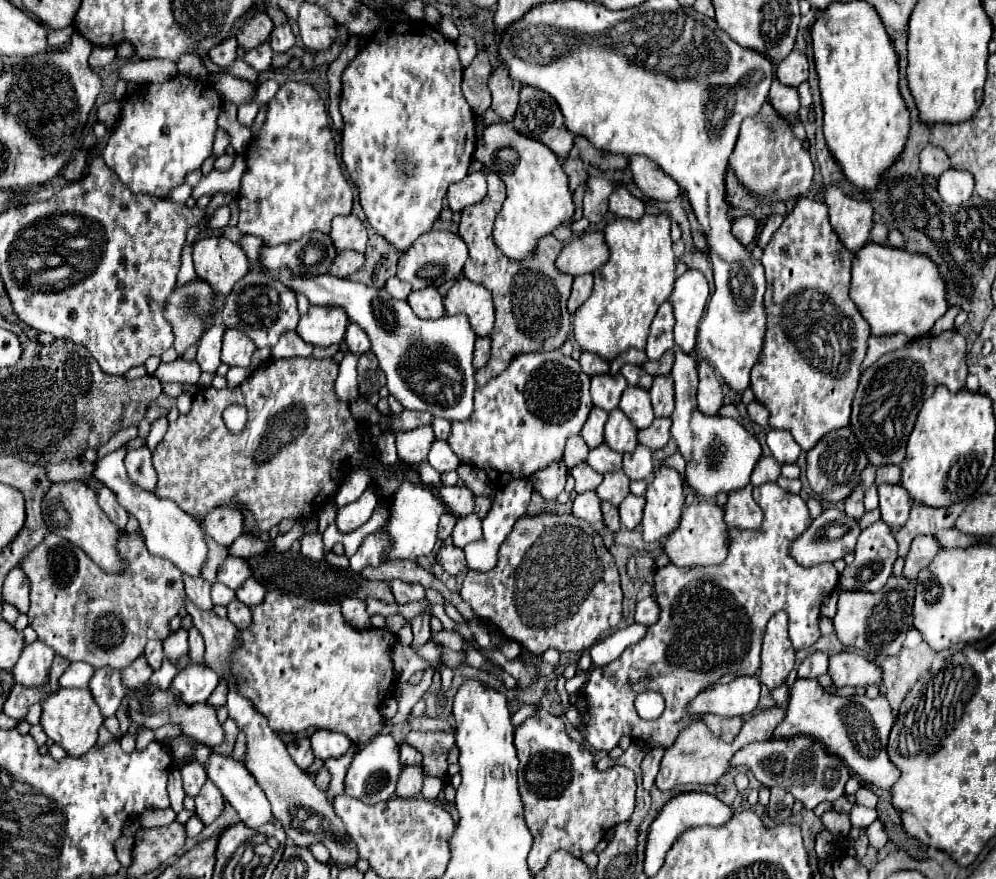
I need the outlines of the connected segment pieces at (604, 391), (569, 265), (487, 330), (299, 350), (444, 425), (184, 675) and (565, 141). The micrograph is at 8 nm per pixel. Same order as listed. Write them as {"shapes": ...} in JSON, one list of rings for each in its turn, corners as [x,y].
{"shapes":[[[[600,374],[600,376],[592,376],[592,386],[590,386],[590,396],[596,408],[602,408],[606,412],[612,412],[618,408],[620,396],[626,388],[626,380],[624,376],[616,374]]],[[[586,232],[582,238],[574,238],[562,248],[556,266],[572,276],[582,276],[604,266],[608,258],[610,258],[610,248],[604,242],[604,234]]],[[[460,276],[456,284],[448,290],[444,298],[444,308],[448,316],[466,314],[476,336],[482,338],[492,334],[494,306],[492,306],[492,296],[484,286]]],[[[284,332],[278,344],[272,348],[272,358],[292,358],[292,356],[312,356],[314,346],[304,342],[296,332]]],[[[434,418],[434,422],[432,422],[432,428],[434,428],[434,434],[436,434],[436,438],[438,438],[438,440],[442,440],[442,442],[448,442],[448,438],[450,438],[450,432],[452,432],[452,426],[450,426],[450,422],[448,422],[448,420]]],[[[188,664],[184,670],[176,674],[172,688],[182,696],[186,704],[200,704],[208,700],[218,682],[220,676],[214,674],[210,668],[202,664]]],[[[528,86],[520,92],[512,126],[522,136],[546,144],[558,158],[566,158],[574,146],[574,136],[566,130],[558,104],[546,92]]]]}

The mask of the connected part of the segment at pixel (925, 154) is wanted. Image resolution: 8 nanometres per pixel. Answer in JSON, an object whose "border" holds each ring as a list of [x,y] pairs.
{"border":[[[928,144],[928,146],[920,152],[920,172],[922,172],[924,176],[938,178],[938,176],[942,176],[948,168],[950,168],[948,156],[944,156],[944,152],[940,152],[940,148]]]}

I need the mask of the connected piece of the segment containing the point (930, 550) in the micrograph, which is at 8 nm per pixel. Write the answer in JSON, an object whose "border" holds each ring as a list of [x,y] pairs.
{"border":[[[916,536],[916,540],[912,540],[910,552],[906,556],[906,566],[904,566],[904,576],[908,580],[916,580],[920,570],[928,568],[928,564],[932,562],[932,556],[936,556],[940,552],[940,542],[934,536]]]}

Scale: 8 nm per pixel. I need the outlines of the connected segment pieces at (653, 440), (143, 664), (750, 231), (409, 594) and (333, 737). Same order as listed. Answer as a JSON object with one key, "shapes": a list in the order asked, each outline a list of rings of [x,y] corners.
{"shapes":[[[[656,418],[648,428],[638,432],[638,442],[650,450],[660,450],[670,440],[670,418]]],[[[138,656],[128,668],[120,670],[120,676],[122,676],[122,684],[126,688],[136,688],[136,686],[142,686],[144,682],[150,680],[152,668],[148,666],[148,662],[146,662],[144,656]]],[[[742,216],[742,218],[736,218],[732,222],[732,234],[736,236],[736,240],[740,244],[748,246],[754,240],[754,236],[756,236],[756,226],[758,226],[758,222],[754,218]]],[[[394,580],[390,582],[390,588],[398,604],[410,604],[410,602],[424,600],[424,588],[420,584],[408,584],[402,580]]],[[[316,730],[310,736],[310,742],[312,742],[314,756],[320,760],[340,758],[352,746],[352,740],[348,736],[344,736],[342,732],[332,732],[332,730]]]]}

